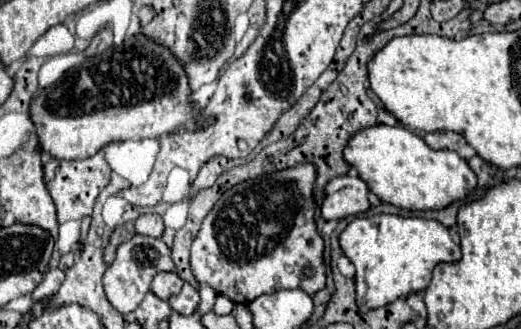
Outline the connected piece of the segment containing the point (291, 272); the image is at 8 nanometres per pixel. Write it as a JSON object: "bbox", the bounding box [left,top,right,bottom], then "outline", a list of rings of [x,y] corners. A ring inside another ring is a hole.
{"bbox":[191,164,327,304],"outline":[[[297,164],[229,188],[205,216],[199,234],[191,244],[191,270],[195,278],[237,304],[251,304],[261,294],[289,288],[299,288],[311,296],[323,290],[327,284],[323,260],[325,242],[313,220],[317,210],[313,196],[315,180],[317,168],[313,168],[313,164]]]}

